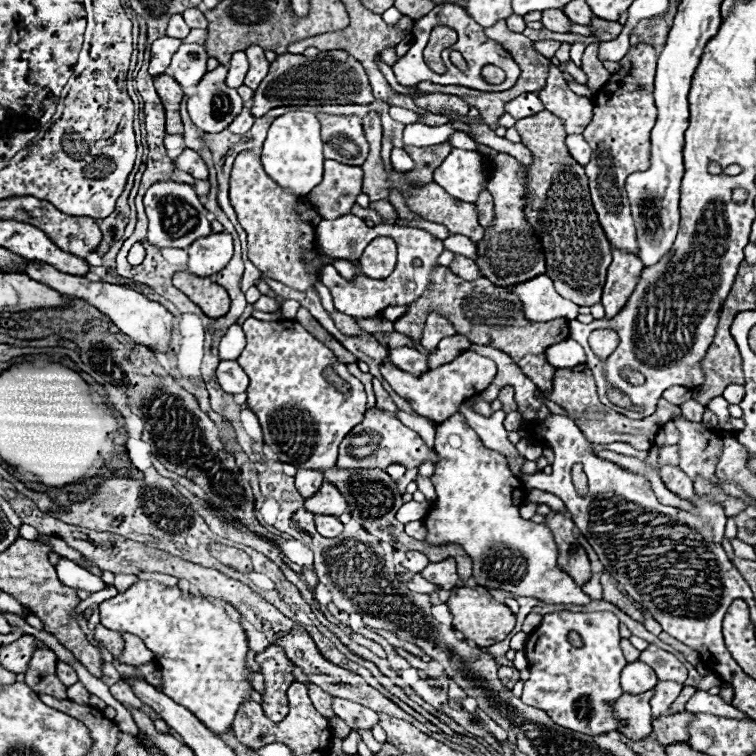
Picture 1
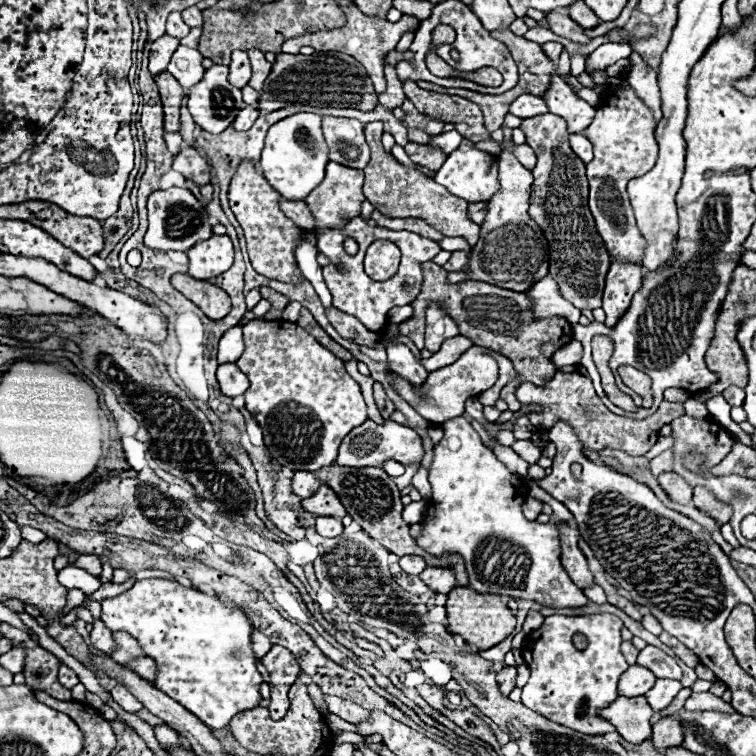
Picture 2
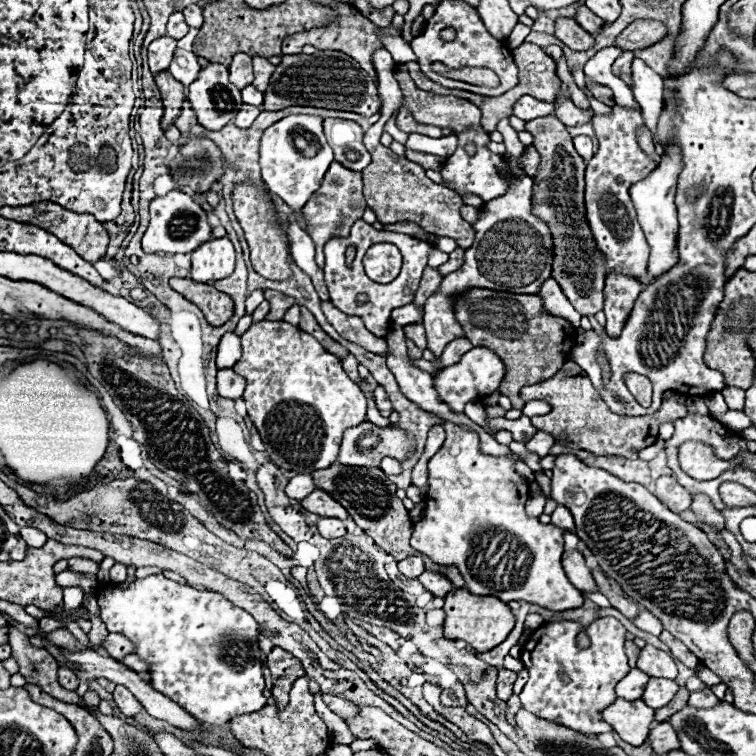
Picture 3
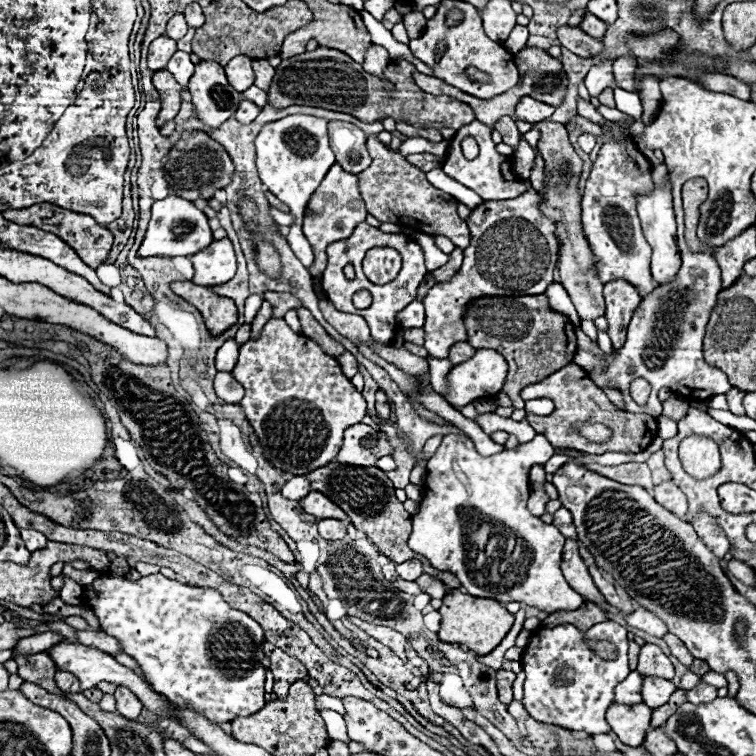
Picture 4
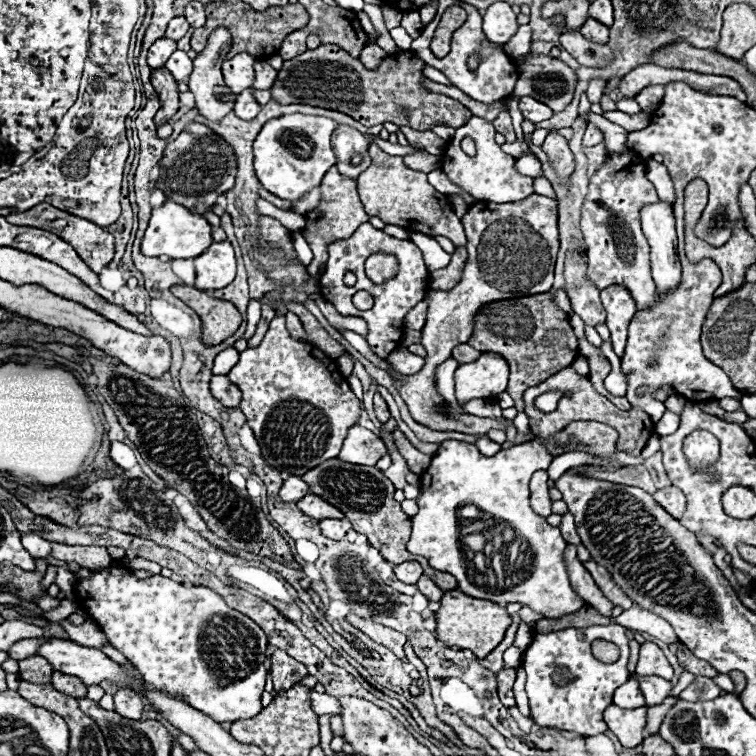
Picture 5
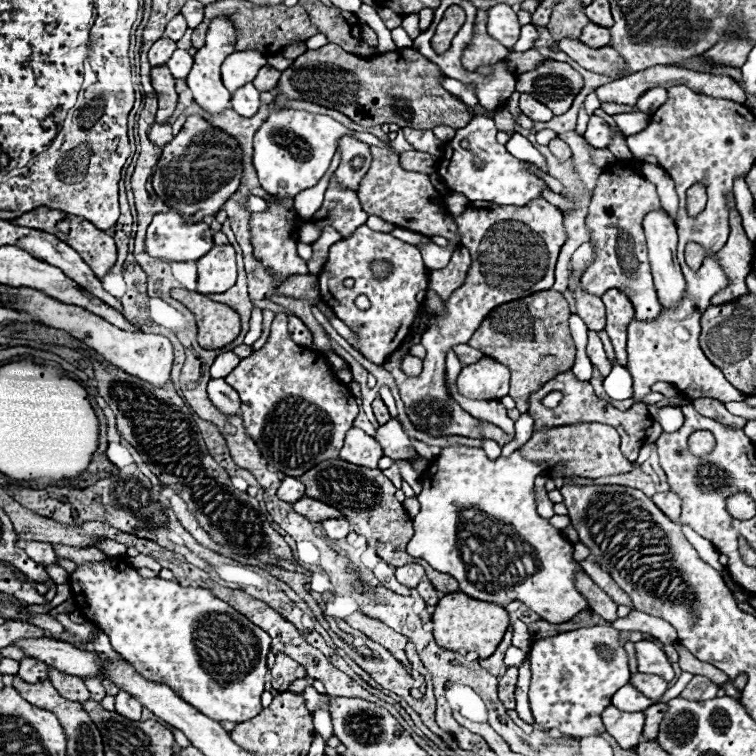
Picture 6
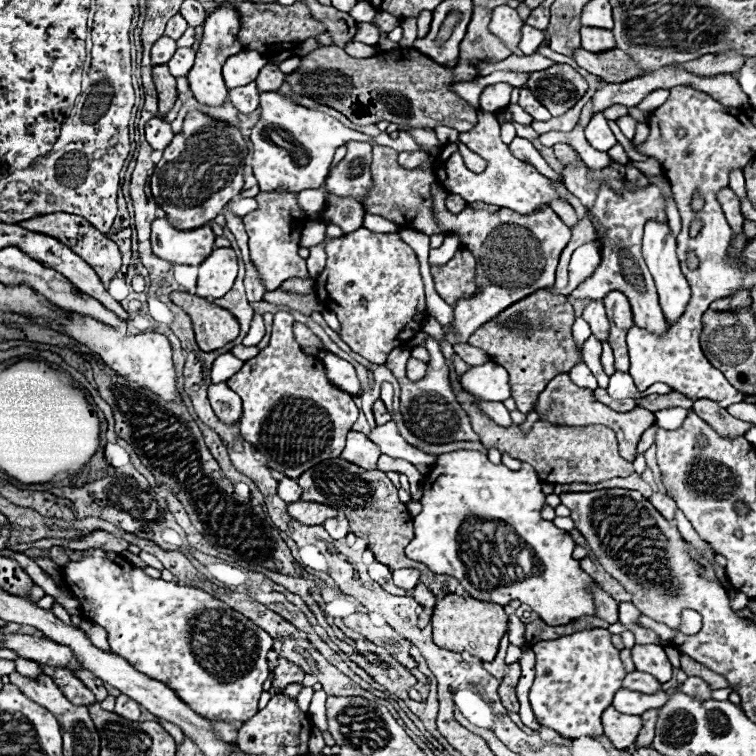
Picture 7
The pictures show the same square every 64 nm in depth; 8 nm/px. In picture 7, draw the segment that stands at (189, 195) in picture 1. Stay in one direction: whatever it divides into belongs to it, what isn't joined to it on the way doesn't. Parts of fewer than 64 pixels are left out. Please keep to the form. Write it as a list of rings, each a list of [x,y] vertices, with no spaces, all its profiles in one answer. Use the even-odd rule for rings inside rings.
[[[156,218],[152,222],[152,252],[168,260],[172,264],[188,264],[198,266],[210,250],[214,250],[214,232],[210,226],[200,226],[194,230],[178,230],[172,222],[164,218]]]

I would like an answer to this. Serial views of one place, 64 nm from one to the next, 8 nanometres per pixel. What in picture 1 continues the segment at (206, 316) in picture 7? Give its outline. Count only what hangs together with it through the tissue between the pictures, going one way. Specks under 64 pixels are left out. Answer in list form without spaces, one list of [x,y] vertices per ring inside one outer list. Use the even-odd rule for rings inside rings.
[[[176,272],[172,278],[174,286],[182,290],[196,306],[202,308],[202,312],[210,318],[218,318],[226,314],[230,308],[230,298],[222,286],[212,282],[210,278],[194,276],[190,272]]]

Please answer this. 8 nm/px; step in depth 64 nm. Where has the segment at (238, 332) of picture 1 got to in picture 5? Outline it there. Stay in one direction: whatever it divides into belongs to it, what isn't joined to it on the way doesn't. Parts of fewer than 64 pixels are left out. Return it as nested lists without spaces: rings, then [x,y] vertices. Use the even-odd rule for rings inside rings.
[[[228,346],[226,350],[222,350],[222,352],[216,356],[212,372],[214,372],[214,374],[228,374],[228,372],[234,368],[236,362],[238,362],[238,350],[232,348],[232,346]]]

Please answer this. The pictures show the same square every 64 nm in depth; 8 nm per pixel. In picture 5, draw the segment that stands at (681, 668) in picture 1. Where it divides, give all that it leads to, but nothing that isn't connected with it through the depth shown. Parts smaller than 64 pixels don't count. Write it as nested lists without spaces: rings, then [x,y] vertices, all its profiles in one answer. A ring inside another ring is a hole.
[[[644,642],[640,646],[640,660],[636,666],[636,674],[638,676],[660,676],[670,680],[672,678],[672,666],[666,660],[664,652],[652,644],[652,642]]]

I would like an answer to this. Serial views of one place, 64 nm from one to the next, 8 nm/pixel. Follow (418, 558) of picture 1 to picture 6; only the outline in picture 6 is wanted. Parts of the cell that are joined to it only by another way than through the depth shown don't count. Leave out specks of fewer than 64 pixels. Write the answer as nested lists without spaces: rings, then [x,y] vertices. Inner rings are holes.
[[[408,564],[408,566],[402,566],[402,568],[396,568],[396,578],[400,584],[408,586],[408,588],[416,588],[418,582],[424,578],[424,568],[420,564]]]

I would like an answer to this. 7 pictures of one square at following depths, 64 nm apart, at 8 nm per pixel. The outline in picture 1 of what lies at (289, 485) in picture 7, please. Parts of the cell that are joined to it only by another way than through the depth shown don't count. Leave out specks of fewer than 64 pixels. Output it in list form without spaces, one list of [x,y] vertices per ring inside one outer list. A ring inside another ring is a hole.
[[[300,468],[298,474],[296,474],[296,490],[304,498],[310,498],[310,494],[314,494],[318,490],[318,486],[322,486],[322,482],[324,482],[324,472],[322,470]]]

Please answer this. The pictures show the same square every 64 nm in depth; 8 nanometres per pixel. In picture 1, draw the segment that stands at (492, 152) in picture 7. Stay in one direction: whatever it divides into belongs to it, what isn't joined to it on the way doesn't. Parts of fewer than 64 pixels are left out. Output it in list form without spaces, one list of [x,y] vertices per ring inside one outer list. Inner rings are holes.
[[[452,148],[444,162],[434,170],[434,182],[458,200],[476,202],[480,190],[486,188],[482,182],[490,180],[488,168],[488,158],[480,152]]]

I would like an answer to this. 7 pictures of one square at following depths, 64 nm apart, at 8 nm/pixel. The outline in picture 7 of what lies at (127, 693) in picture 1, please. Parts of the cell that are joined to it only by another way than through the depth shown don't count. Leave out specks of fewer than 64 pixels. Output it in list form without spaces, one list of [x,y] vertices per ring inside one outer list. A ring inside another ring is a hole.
[[[120,694],[116,698],[116,710],[114,712],[126,720],[132,720],[132,722],[138,722],[138,718],[140,718],[138,702],[134,702],[132,698],[126,698],[126,694]]]

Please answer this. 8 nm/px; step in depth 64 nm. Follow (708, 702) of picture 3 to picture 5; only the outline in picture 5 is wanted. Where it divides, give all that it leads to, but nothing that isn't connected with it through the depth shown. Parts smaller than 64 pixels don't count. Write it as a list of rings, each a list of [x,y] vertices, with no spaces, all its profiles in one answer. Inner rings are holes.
[[[696,676],[696,680],[680,692],[682,700],[692,700],[692,702],[702,702],[702,700],[714,700],[720,696],[720,688],[706,676]]]

